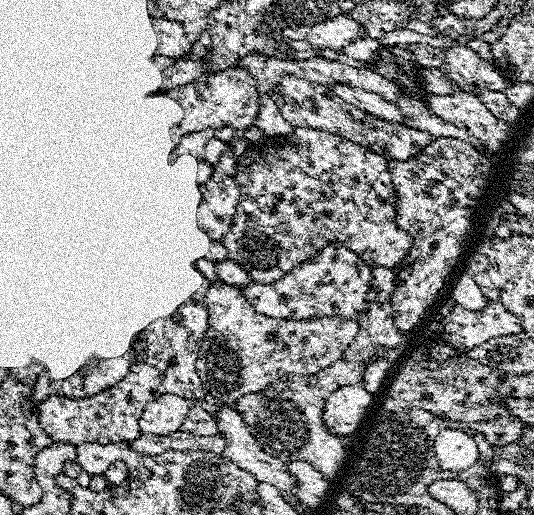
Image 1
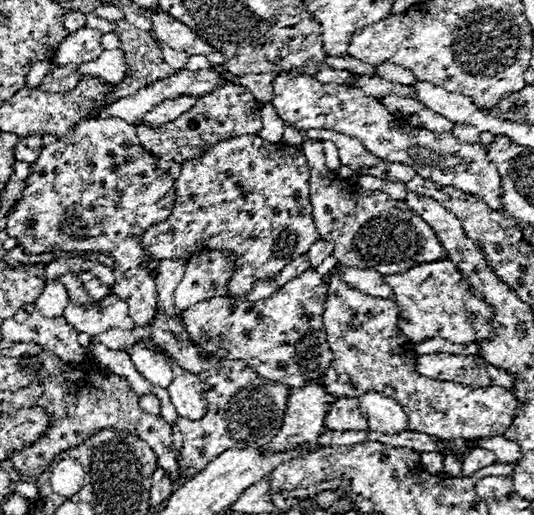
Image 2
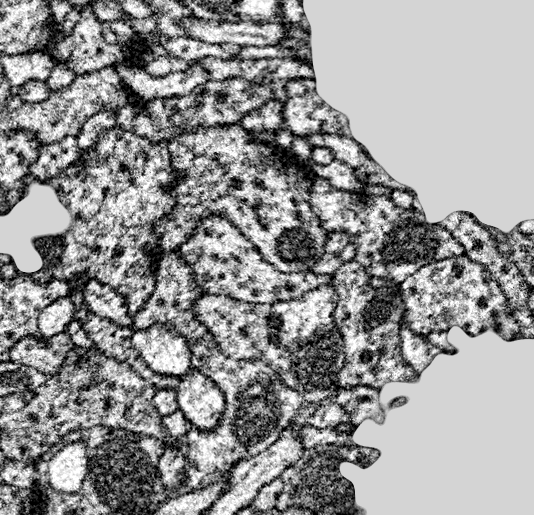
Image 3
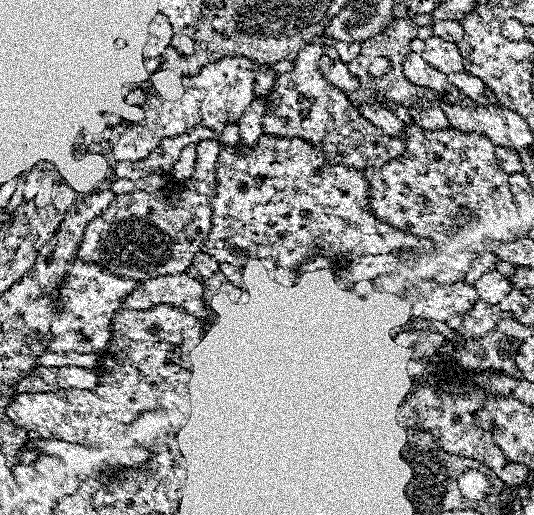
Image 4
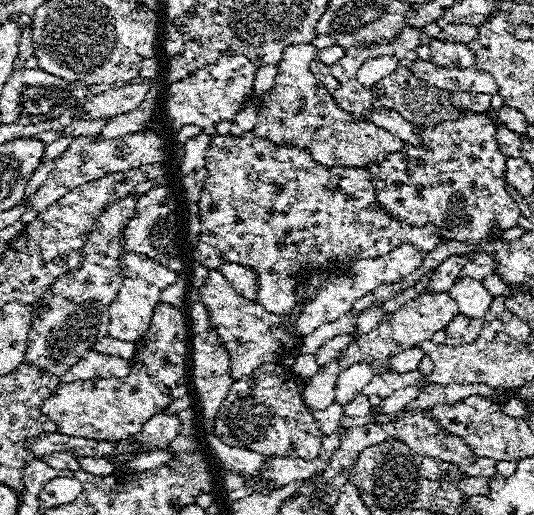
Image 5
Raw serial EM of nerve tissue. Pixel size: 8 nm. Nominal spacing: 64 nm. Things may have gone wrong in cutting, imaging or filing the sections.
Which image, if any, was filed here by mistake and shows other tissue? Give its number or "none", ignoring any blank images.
none

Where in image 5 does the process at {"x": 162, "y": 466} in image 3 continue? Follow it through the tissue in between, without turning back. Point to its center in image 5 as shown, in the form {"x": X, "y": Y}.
{"x": 349, "y": 508}

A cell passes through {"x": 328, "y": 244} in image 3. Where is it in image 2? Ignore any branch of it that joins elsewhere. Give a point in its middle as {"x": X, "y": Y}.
{"x": 318, "y": 250}

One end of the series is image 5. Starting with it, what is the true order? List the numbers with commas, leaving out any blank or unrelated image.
5, 4, 2, 1, 3

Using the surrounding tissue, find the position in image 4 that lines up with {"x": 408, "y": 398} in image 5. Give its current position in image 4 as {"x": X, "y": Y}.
{"x": 424, "y": 387}

